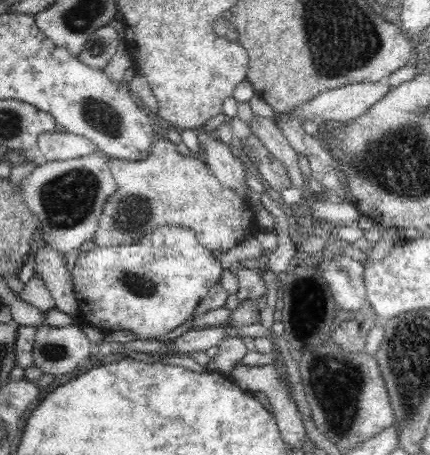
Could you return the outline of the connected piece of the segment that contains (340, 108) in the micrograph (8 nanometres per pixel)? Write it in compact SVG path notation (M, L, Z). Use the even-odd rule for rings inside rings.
M383 79L377 83L352 83L338 88L330 89L318 93L312 100L306 100L305 103L296 104L293 108L286 110L286 112L275 113L273 120L275 126L280 129L280 124L283 120L294 120L302 124L308 121L318 122L317 120L352 120L354 117L365 113L373 104L376 104L388 92L388 81Z

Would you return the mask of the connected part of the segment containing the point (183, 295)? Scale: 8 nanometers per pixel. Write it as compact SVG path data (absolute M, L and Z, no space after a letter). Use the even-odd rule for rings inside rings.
M175 225L154 229L138 244L86 248L80 252L75 264L70 274L78 301L78 322L95 326L106 333L117 330L128 332L138 340L158 339L184 324L198 303L221 279L223 272L219 260L215 260L212 251L198 242L194 231Z

